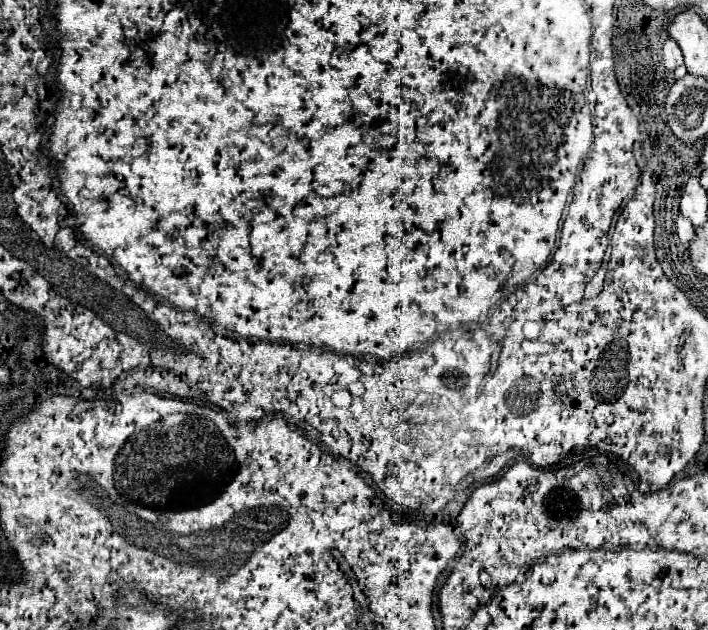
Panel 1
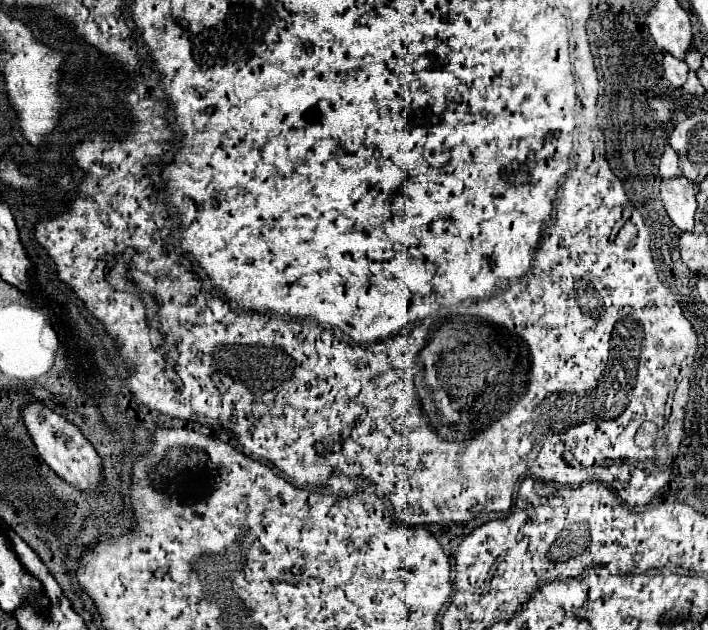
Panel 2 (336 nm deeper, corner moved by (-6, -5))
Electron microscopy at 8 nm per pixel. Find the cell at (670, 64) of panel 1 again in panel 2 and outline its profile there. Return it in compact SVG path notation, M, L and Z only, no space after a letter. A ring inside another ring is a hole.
M664 53L664 73L666 73L666 79L674 85L674 87L682 87L686 83L686 77L688 77L688 65L680 59L676 59L674 55L670 53Z

